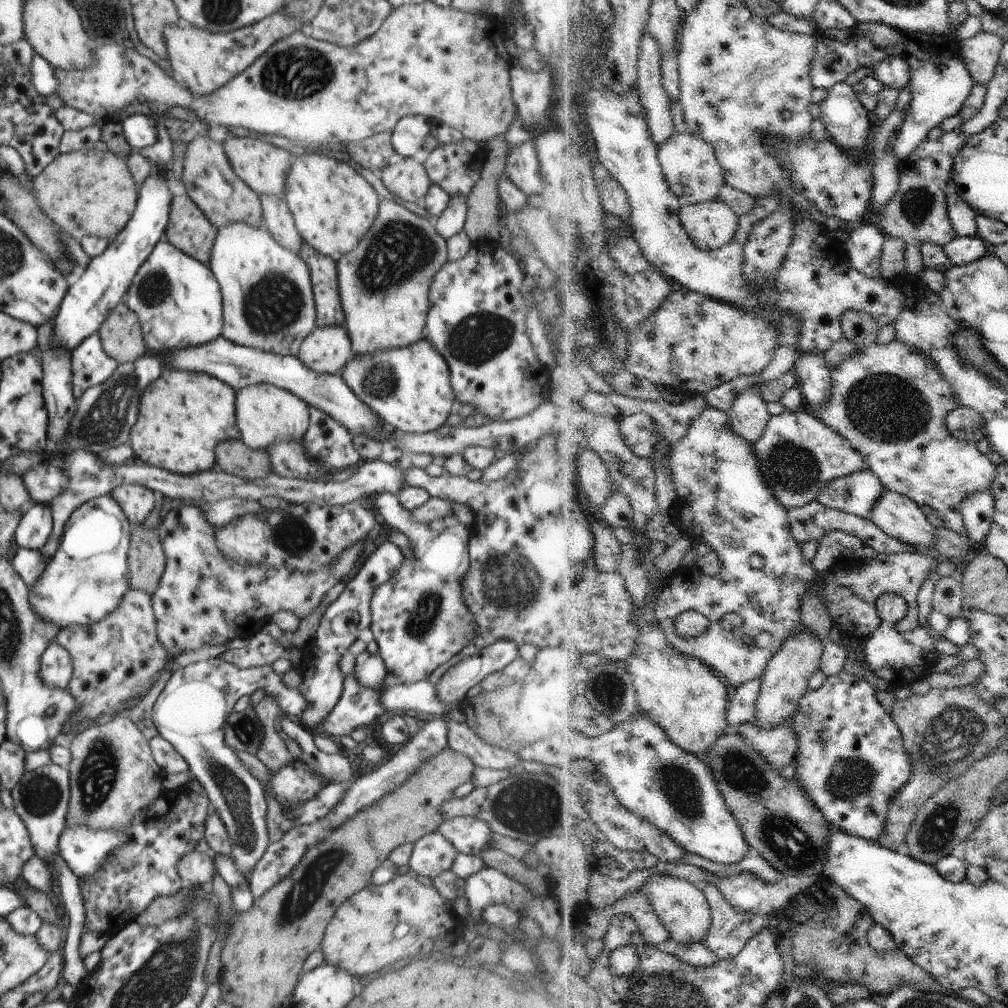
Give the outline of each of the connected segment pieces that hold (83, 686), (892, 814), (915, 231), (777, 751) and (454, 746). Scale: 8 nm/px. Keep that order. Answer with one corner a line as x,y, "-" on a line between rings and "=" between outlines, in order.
129,589
113,612
103,620
87,627
63,627
57,631
50,643
60,644
70,656
72,675
65,690
78,702
80,708
67,723
61,733
69,731
73,724
85,718
97,718
99,714
111,714
119,710
125,700
149,690
156,679
156,674
166,662
167,654
157,642
154,627
150,594
141,589
=
973,688
932,689
926,695
912,695
907,699
895,700
891,714
904,734
904,745
911,755
913,774
909,782
895,795
890,807
884,833
876,840
881,846
894,851
904,850
909,829
920,808
936,795
946,784
963,776
978,760
993,755
1000,747
1005,748
1007,727
1005,718
995,706
980,699
=
960,127
943,133
936,141
925,141
907,159
901,160
900,187
892,201
879,213
871,206
870,222
880,227
888,237
899,237
907,244
933,243
942,247
957,234
948,213
946,189
952,180
954,160
967,144
969,136
=
788,719
777,728
759,728
749,723
739,723
733,728
743,739
757,745
759,752
773,768
783,772
794,758
798,749
797,735
792,729
792,720
=
448,720
446,734
447,744
451,750
460,752
470,758
474,766
483,768
511,770
519,763
519,757
515,751
509,749
497,750
484,743
466,723
458,723

